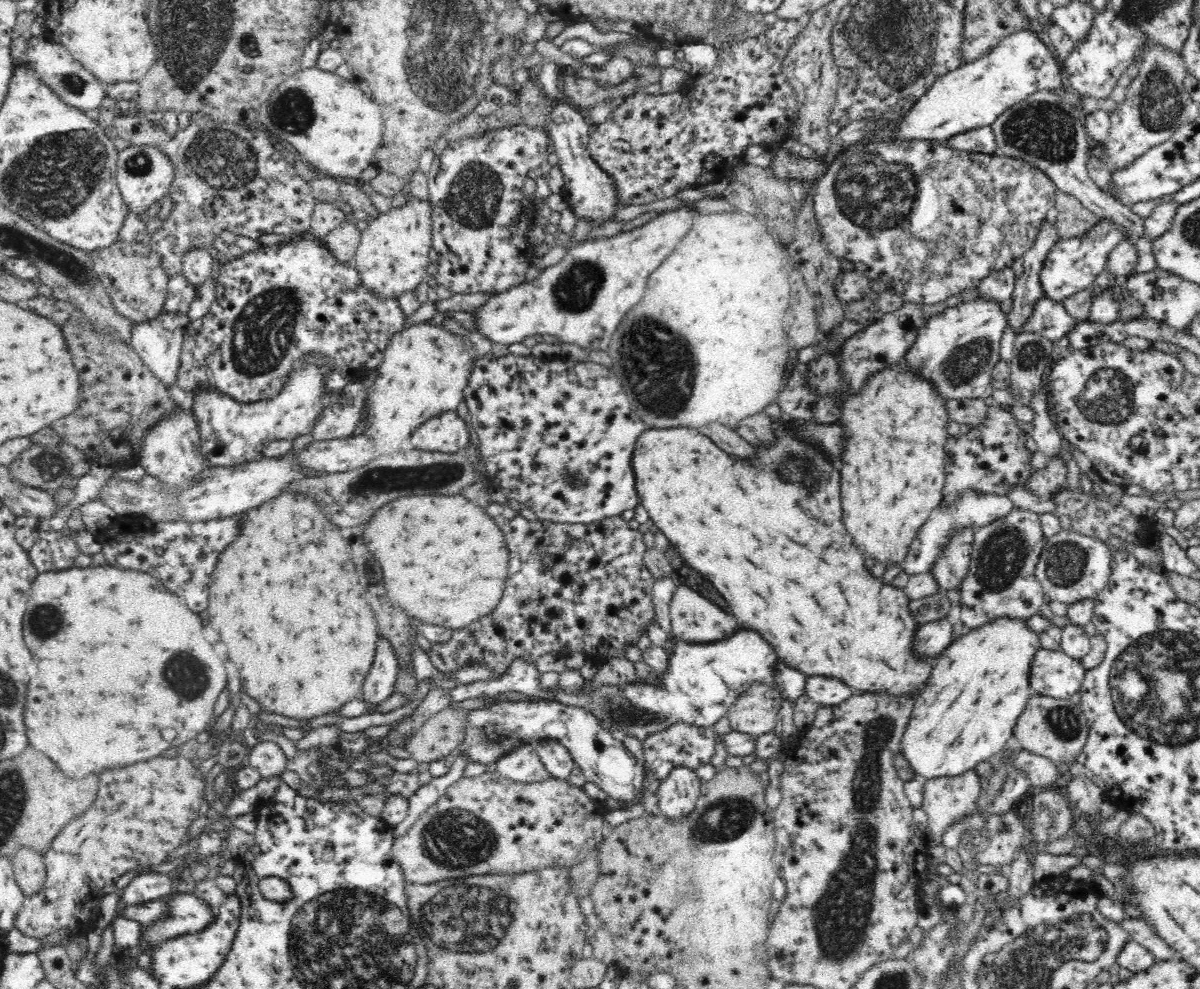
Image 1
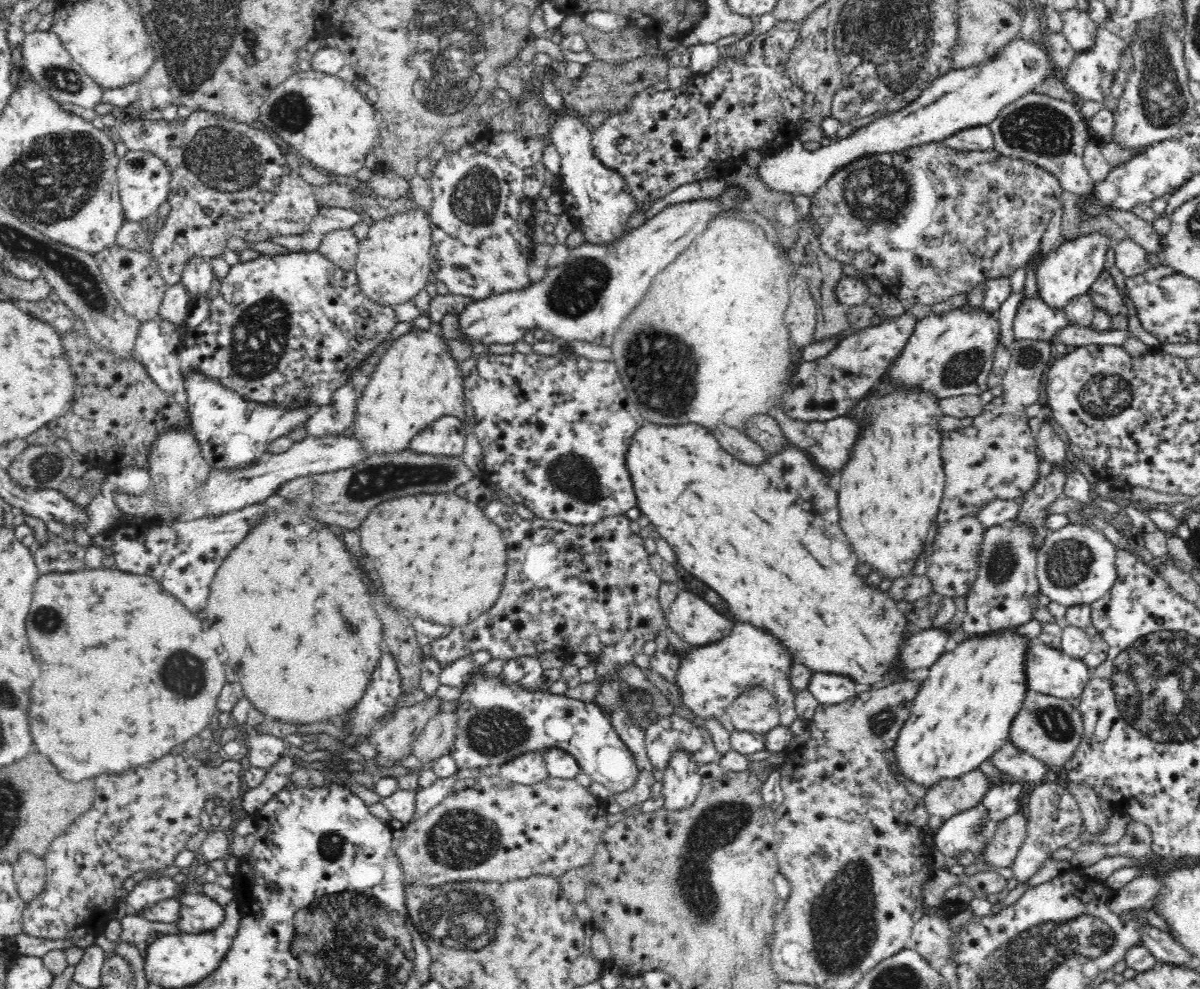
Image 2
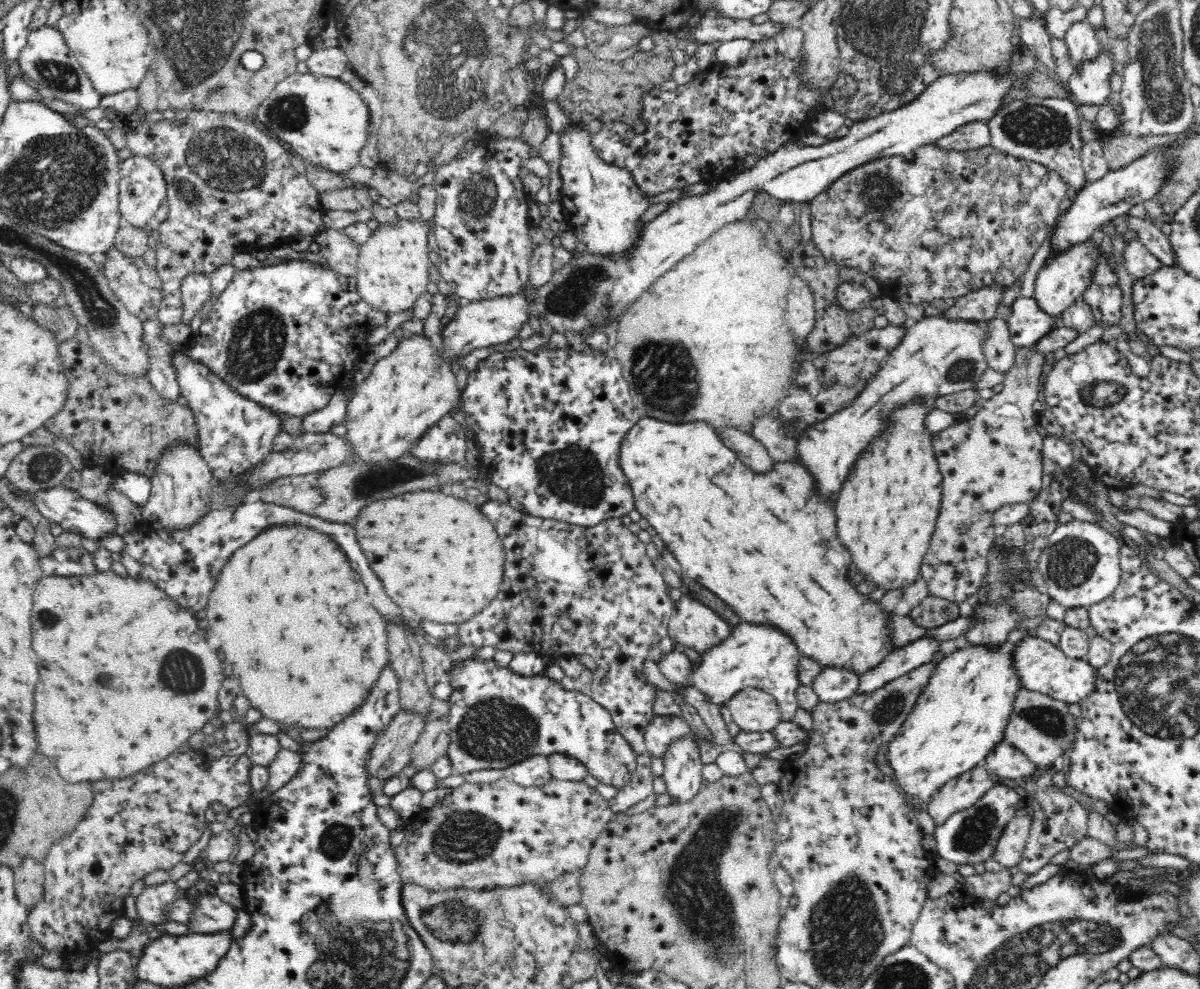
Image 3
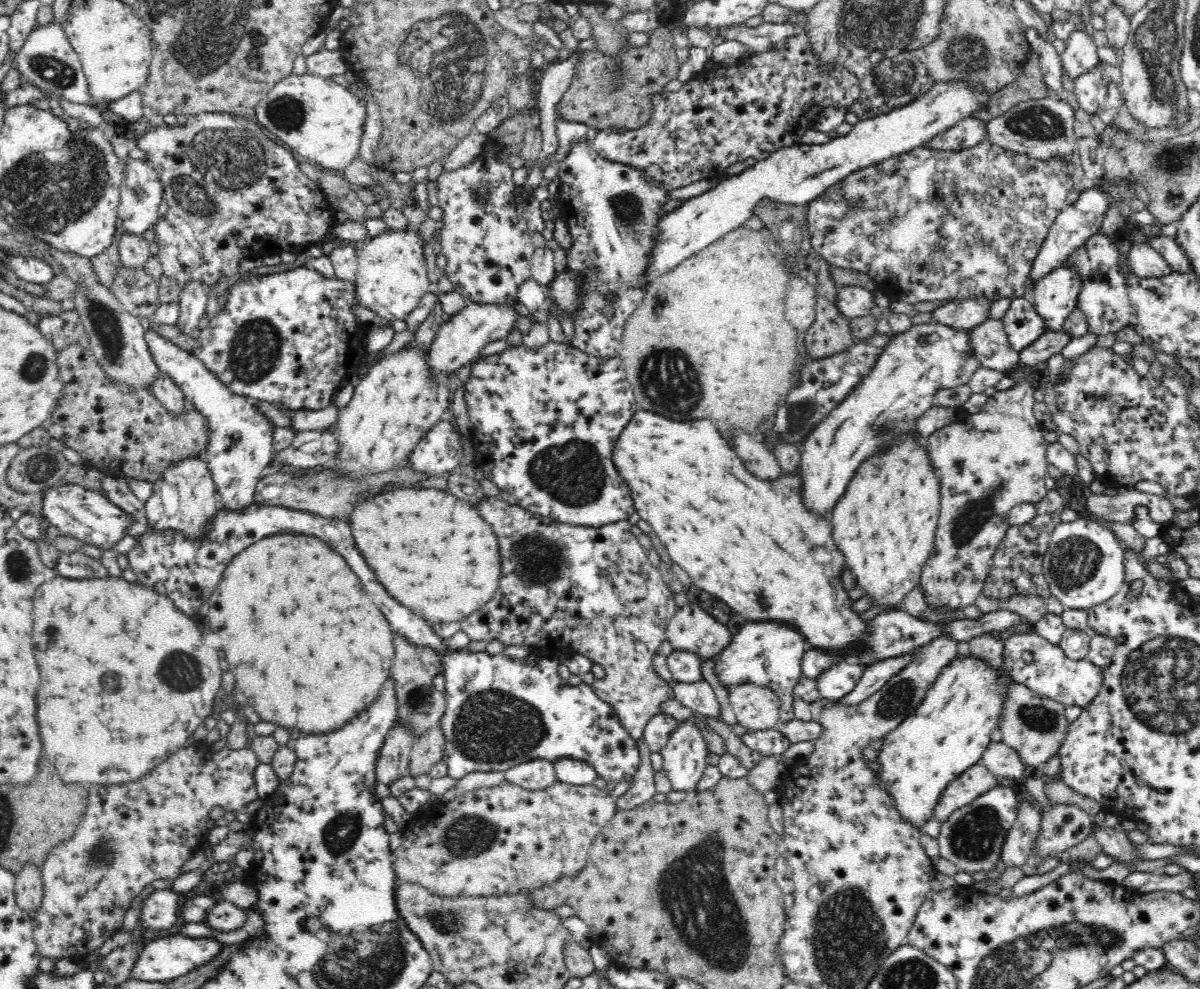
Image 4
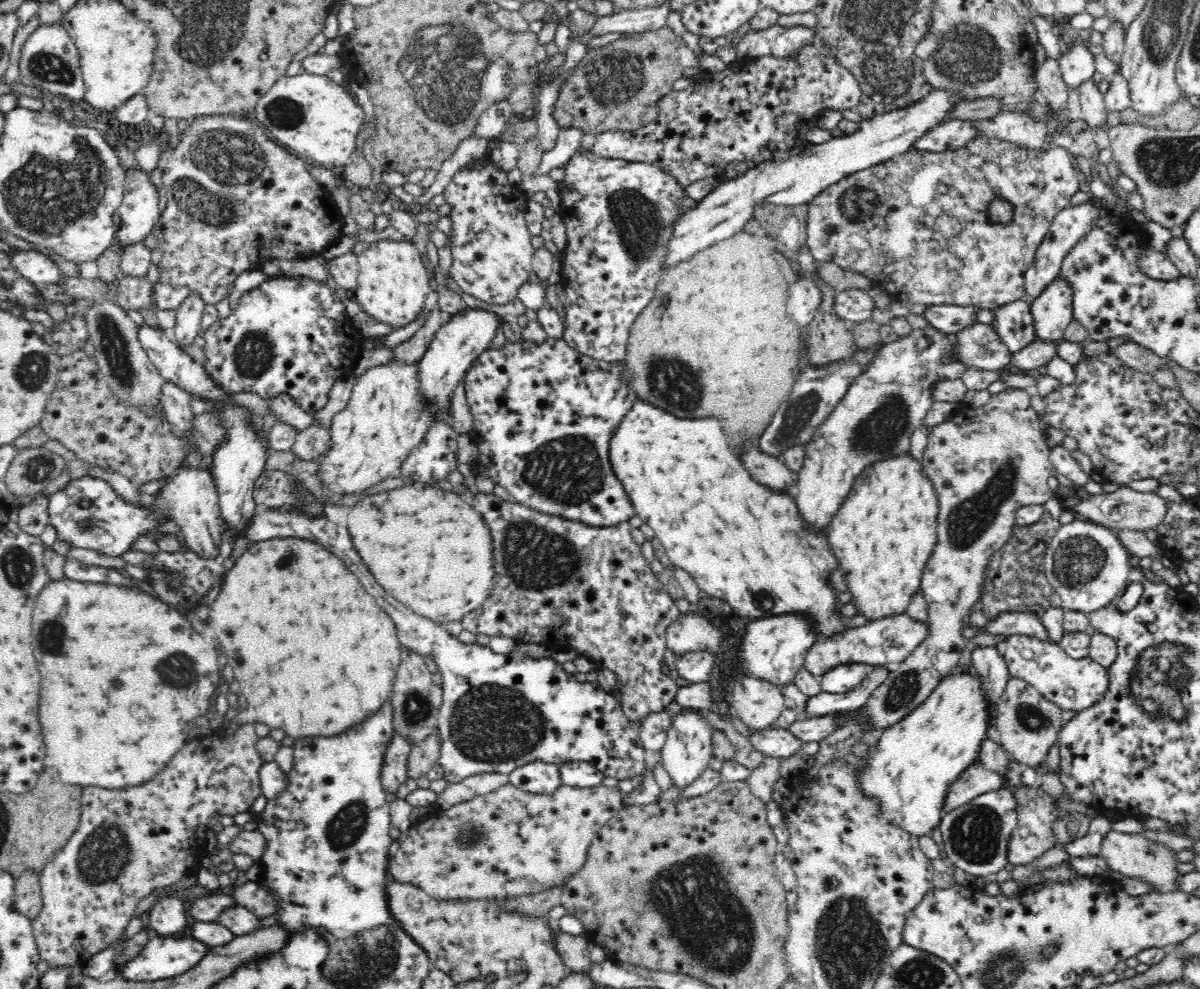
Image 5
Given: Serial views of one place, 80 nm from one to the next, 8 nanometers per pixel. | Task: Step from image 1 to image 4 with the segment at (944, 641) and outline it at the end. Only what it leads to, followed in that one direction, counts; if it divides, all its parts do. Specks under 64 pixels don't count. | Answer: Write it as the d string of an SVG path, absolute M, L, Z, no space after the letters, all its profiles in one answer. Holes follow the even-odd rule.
M916 648L914 652L908 652L908 654L902 654L902 656L882 658L882 660L866 665L852 693L844 699L836 701L843 702L845 705L860 704L862 700L866 700L866 698L881 690L895 674L906 668L915 659L918 649Z

